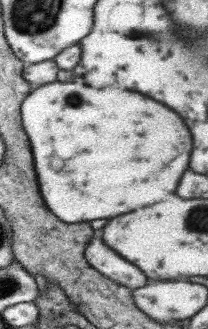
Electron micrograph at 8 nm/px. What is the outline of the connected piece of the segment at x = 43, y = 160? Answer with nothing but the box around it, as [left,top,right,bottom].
[21,79,191,223]

